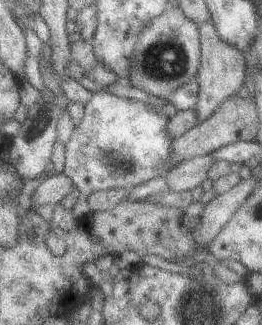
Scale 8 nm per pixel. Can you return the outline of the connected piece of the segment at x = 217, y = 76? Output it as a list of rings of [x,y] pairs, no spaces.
[[[211,21],[199,23],[196,27],[198,28],[200,57],[198,69],[194,76],[198,86],[198,93],[193,109],[197,120],[204,121],[231,95],[243,92],[246,64],[244,62],[243,52],[223,42],[217,36],[215,27],[212,25]]]

